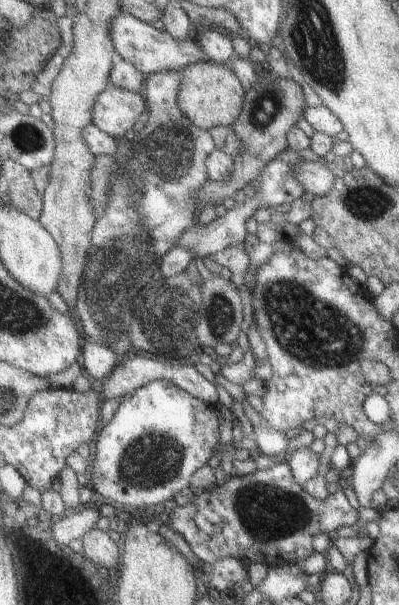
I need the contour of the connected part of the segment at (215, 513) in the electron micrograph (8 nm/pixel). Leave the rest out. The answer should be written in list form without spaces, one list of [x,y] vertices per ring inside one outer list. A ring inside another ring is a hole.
[[[284,462],[277,463],[264,470],[256,470],[244,476],[233,475],[223,484],[213,486],[206,491],[190,493],[191,502],[185,506],[169,509],[170,522],[174,532],[182,536],[190,551],[204,564],[212,564],[220,558],[232,558],[245,564],[259,563],[270,565],[292,565],[294,560],[310,556],[311,538],[315,534],[327,534],[342,526],[358,523],[357,511],[350,507],[340,481],[335,484],[335,491],[324,498],[310,497],[292,478]]]

